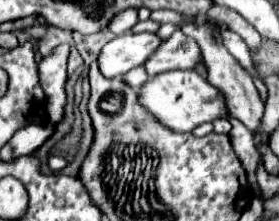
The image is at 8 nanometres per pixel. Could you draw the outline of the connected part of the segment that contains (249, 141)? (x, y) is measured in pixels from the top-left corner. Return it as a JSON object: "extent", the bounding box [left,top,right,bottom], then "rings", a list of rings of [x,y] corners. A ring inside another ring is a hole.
{"extent":[229,118,259,182],"rings":[[[229,118],[229,122],[233,124],[229,136],[231,136],[231,144],[233,144],[233,150],[235,154],[239,156],[243,168],[247,170],[247,176],[251,182],[255,182],[255,168],[257,168],[257,162],[259,162],[259,156],[255,152],[255,144],[253,144],[253,134],[237,120]]]}

